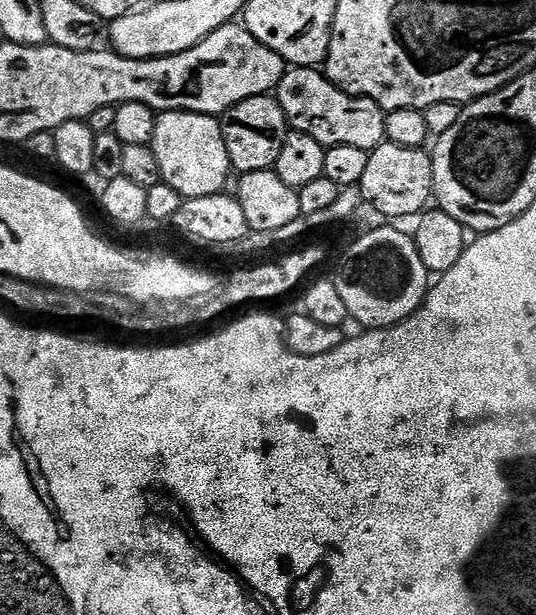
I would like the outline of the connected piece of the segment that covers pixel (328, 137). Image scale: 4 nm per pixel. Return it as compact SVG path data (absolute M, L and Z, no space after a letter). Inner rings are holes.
M286 69L283 80L275 91L275 97L289 117L293 130L303 132L307 136L315 136L315 140L319 140L319 144L327 148L351 144L355 148L371 151L386 141L386 111L370 98L357 98L354 94L343 92L334 82L330 82L320 69Z

